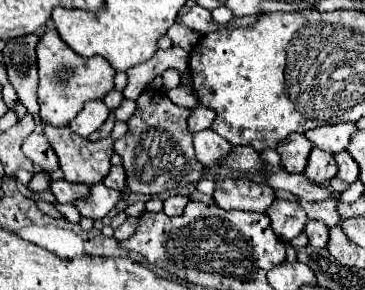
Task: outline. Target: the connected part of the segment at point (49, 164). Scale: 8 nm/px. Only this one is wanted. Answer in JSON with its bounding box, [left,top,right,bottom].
[22,127,58,173]

